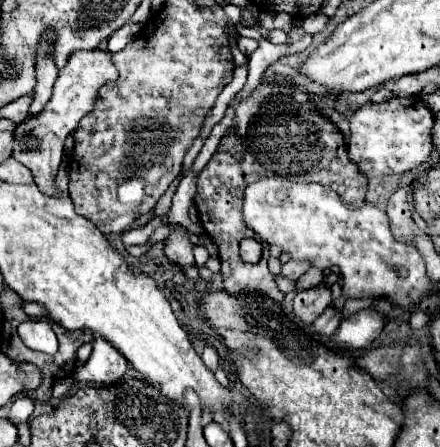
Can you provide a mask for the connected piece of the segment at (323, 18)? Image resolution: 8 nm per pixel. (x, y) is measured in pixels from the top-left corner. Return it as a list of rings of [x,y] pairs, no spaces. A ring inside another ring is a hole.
[[[319,11],[315,15],[312,14],[306,18],[302,18],[302,20],[300,20],[300,27],[305,32],[316,34],[316,32],[320,32],[320,30],[324,28],[326,22],[328,22],[328,16],[326,16],[322,11]]]

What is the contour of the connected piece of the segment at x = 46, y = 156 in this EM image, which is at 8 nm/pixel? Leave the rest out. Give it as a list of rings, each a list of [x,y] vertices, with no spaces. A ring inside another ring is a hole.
[[[80,50],[80,54],[72,54],[68,66],[60,72],[50,102],[44,106],[40,114],[28,116],[16,126],[14,132],[14,150],[12,158],[24,164],[32,174],[34,182],[44,190],[44,194],[54,194],[54,178],[64,154],[64,140],[66,136],[76,130],[78,122],[92,110],[98,88],[102,82],[116,80],[116,68],[112,66],[110,52],[104,50]]]

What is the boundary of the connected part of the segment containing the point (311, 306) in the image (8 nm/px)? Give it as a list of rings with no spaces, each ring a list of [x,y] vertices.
[[[316,286],[304,292],[298,292],[294,296],[294,310],[300,312],[300,320],[304,324],[312,324],[316,316],[320,316],[324,312],[324,308],[330,304],[332,294],[326,286]]]

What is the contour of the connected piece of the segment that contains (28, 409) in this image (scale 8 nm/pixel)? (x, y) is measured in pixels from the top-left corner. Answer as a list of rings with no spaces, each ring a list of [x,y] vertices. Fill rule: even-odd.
[[[24,396],[24,398],[18,398],[18,400],[12,402],[10,412],[8,412],[6,418],[8,418],[14,426],[20,426],[20,424],[24,424],[24,422],[30,420],[32,410],[34,410],[34,402]]]

